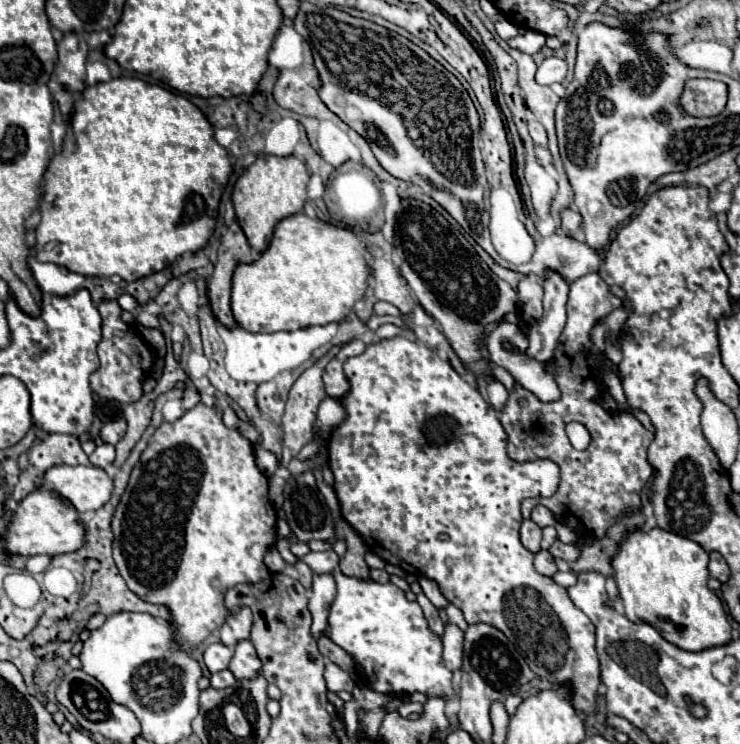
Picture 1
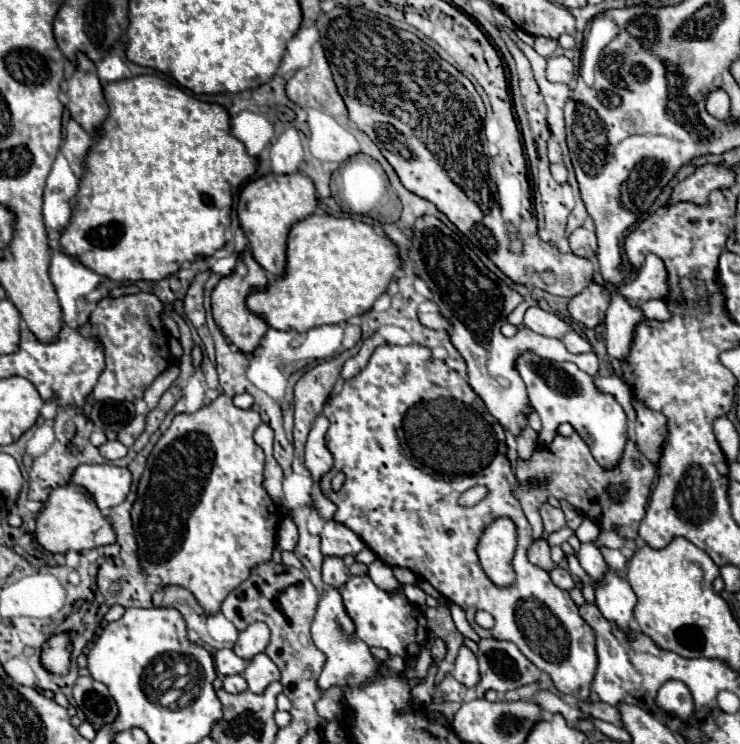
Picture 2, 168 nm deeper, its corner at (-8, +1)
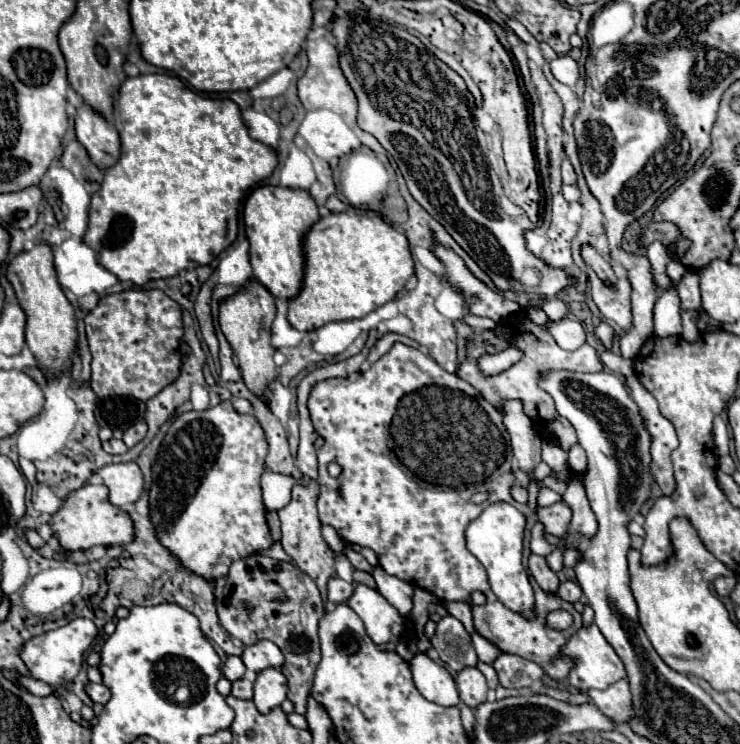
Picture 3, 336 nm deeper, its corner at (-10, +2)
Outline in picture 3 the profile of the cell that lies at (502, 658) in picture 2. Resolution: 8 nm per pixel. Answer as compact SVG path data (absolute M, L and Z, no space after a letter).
M502 653L494 661L494 669L498 671L498 679L502 687L530 687L534 681L544 677L540 665L510 653Z

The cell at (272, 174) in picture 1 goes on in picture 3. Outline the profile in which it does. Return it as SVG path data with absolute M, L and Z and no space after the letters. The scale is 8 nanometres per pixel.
M264 185L258 187L244 205L246 235L250 241L250 263L254 277L274 297L290 301L302 289L304 253L302 243L308 229L320 219L318 207L308 191Z

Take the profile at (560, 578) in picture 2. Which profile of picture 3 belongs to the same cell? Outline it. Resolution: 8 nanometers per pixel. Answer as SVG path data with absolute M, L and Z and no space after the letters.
M564 581L560 583L558 587L558 595L568 601L568 603L576 603L582 599L582 589L578 587L578 583L572 583L572 581Z

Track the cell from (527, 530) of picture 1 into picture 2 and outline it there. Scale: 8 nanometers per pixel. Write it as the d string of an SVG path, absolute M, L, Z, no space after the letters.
M544 538L534 540L534 544L528 548L528 560L532 564L544 568L544 570L552 570L554 562L550 558L550 546L548 546L548 542Z

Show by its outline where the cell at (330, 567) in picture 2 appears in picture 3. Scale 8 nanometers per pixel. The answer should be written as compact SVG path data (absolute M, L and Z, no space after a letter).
M334 577L328 583L328 601L332 601L334 605L346 603L348 601L348 595L352 595L352 591L354 591L354 585L352 583L346 583L346 581Z

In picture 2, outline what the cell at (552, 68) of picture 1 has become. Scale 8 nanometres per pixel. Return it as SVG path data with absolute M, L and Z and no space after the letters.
M552 56L548 58L548 70L546 70L546 78L550 82L562 82L568 84L574 76L574 66L572 60L568 60L566 56Z

